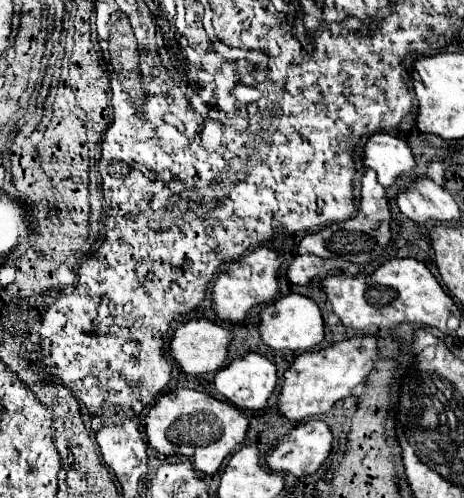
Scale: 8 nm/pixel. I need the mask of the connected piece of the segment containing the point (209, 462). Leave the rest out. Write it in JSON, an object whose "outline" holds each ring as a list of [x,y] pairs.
{"outline":[[[186,387],[162,393],[146,415],[148,445],[166,457],[188,457],[192,459],[194,467],[204,473],[216,473],[222,461],[244,443],[248,429],[250,419],[244,415],[244,411],[232,407],[228,401],[220,401],[212,395]]]}

